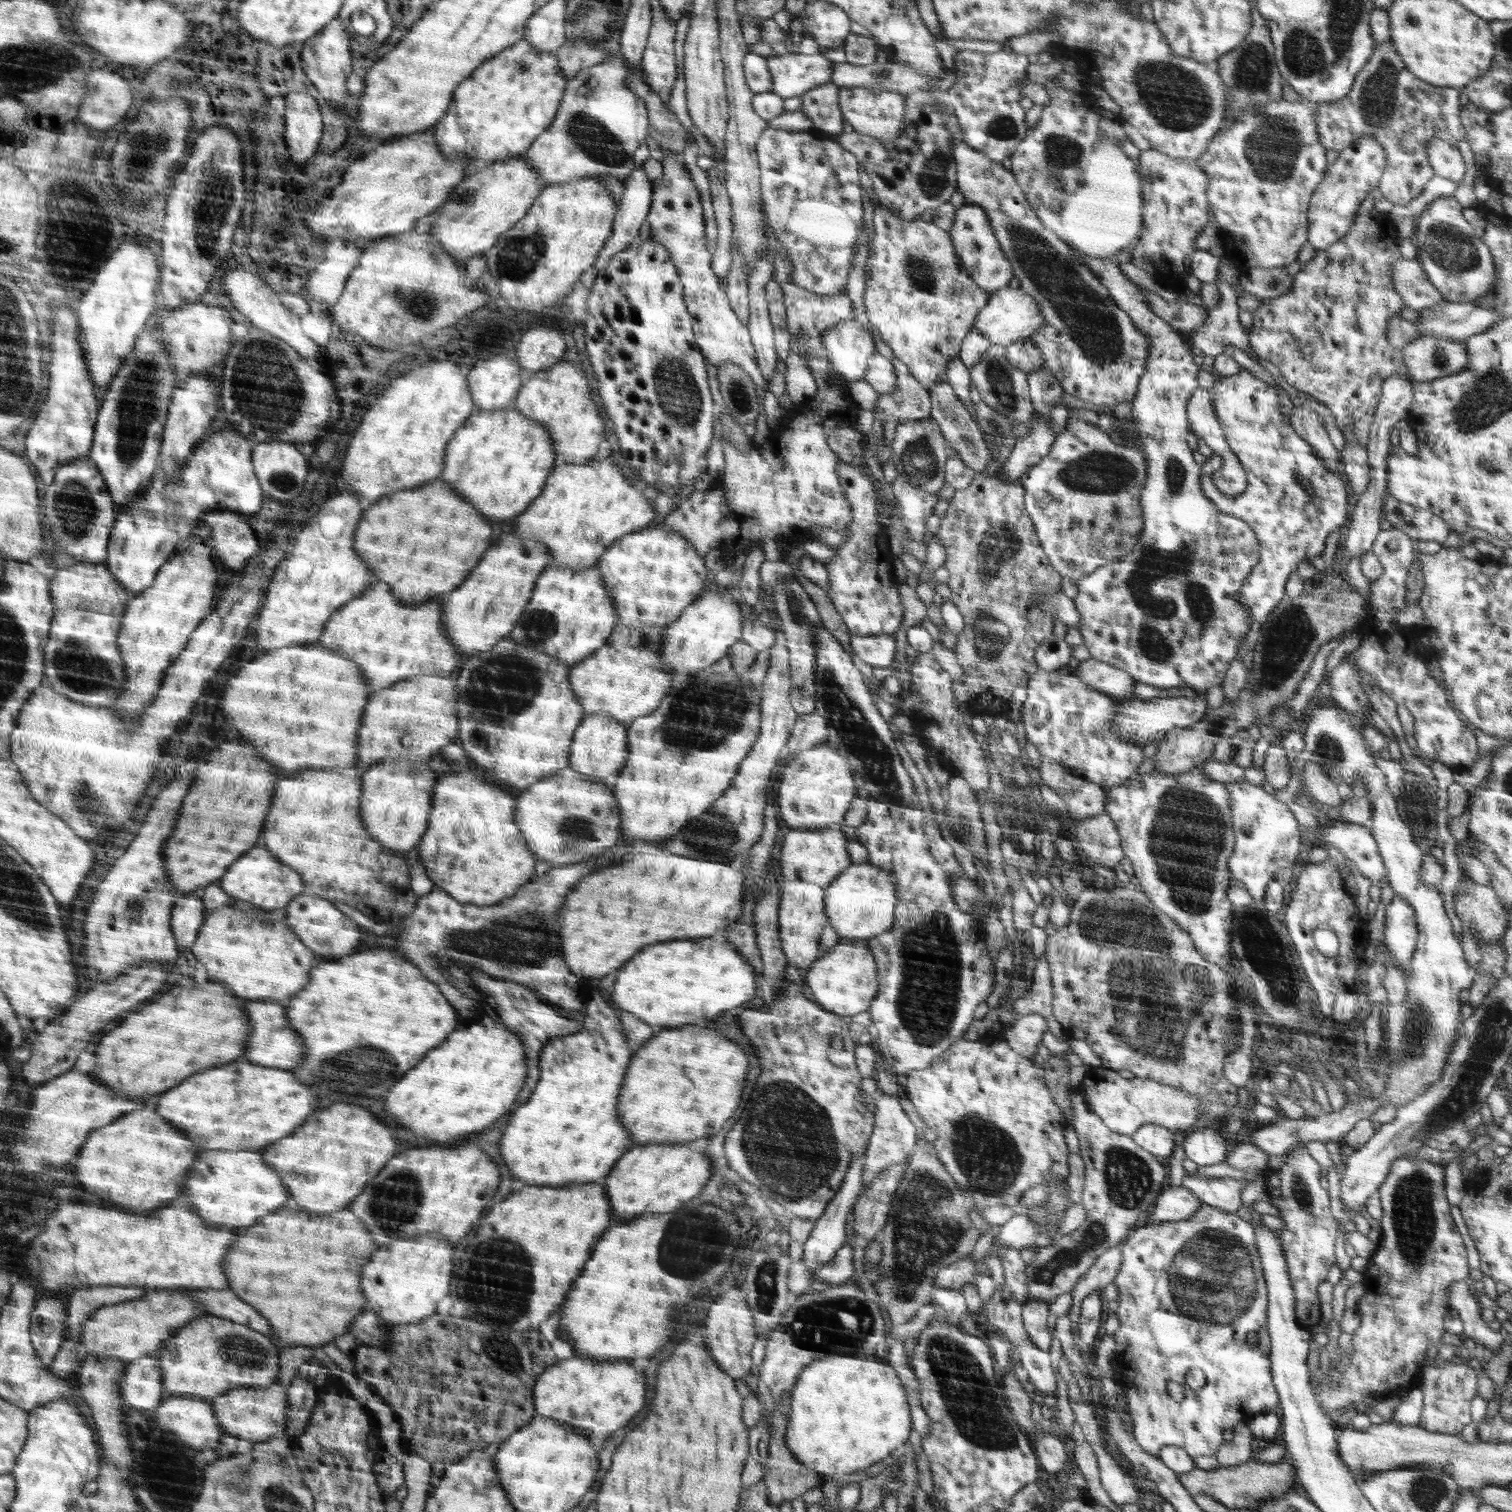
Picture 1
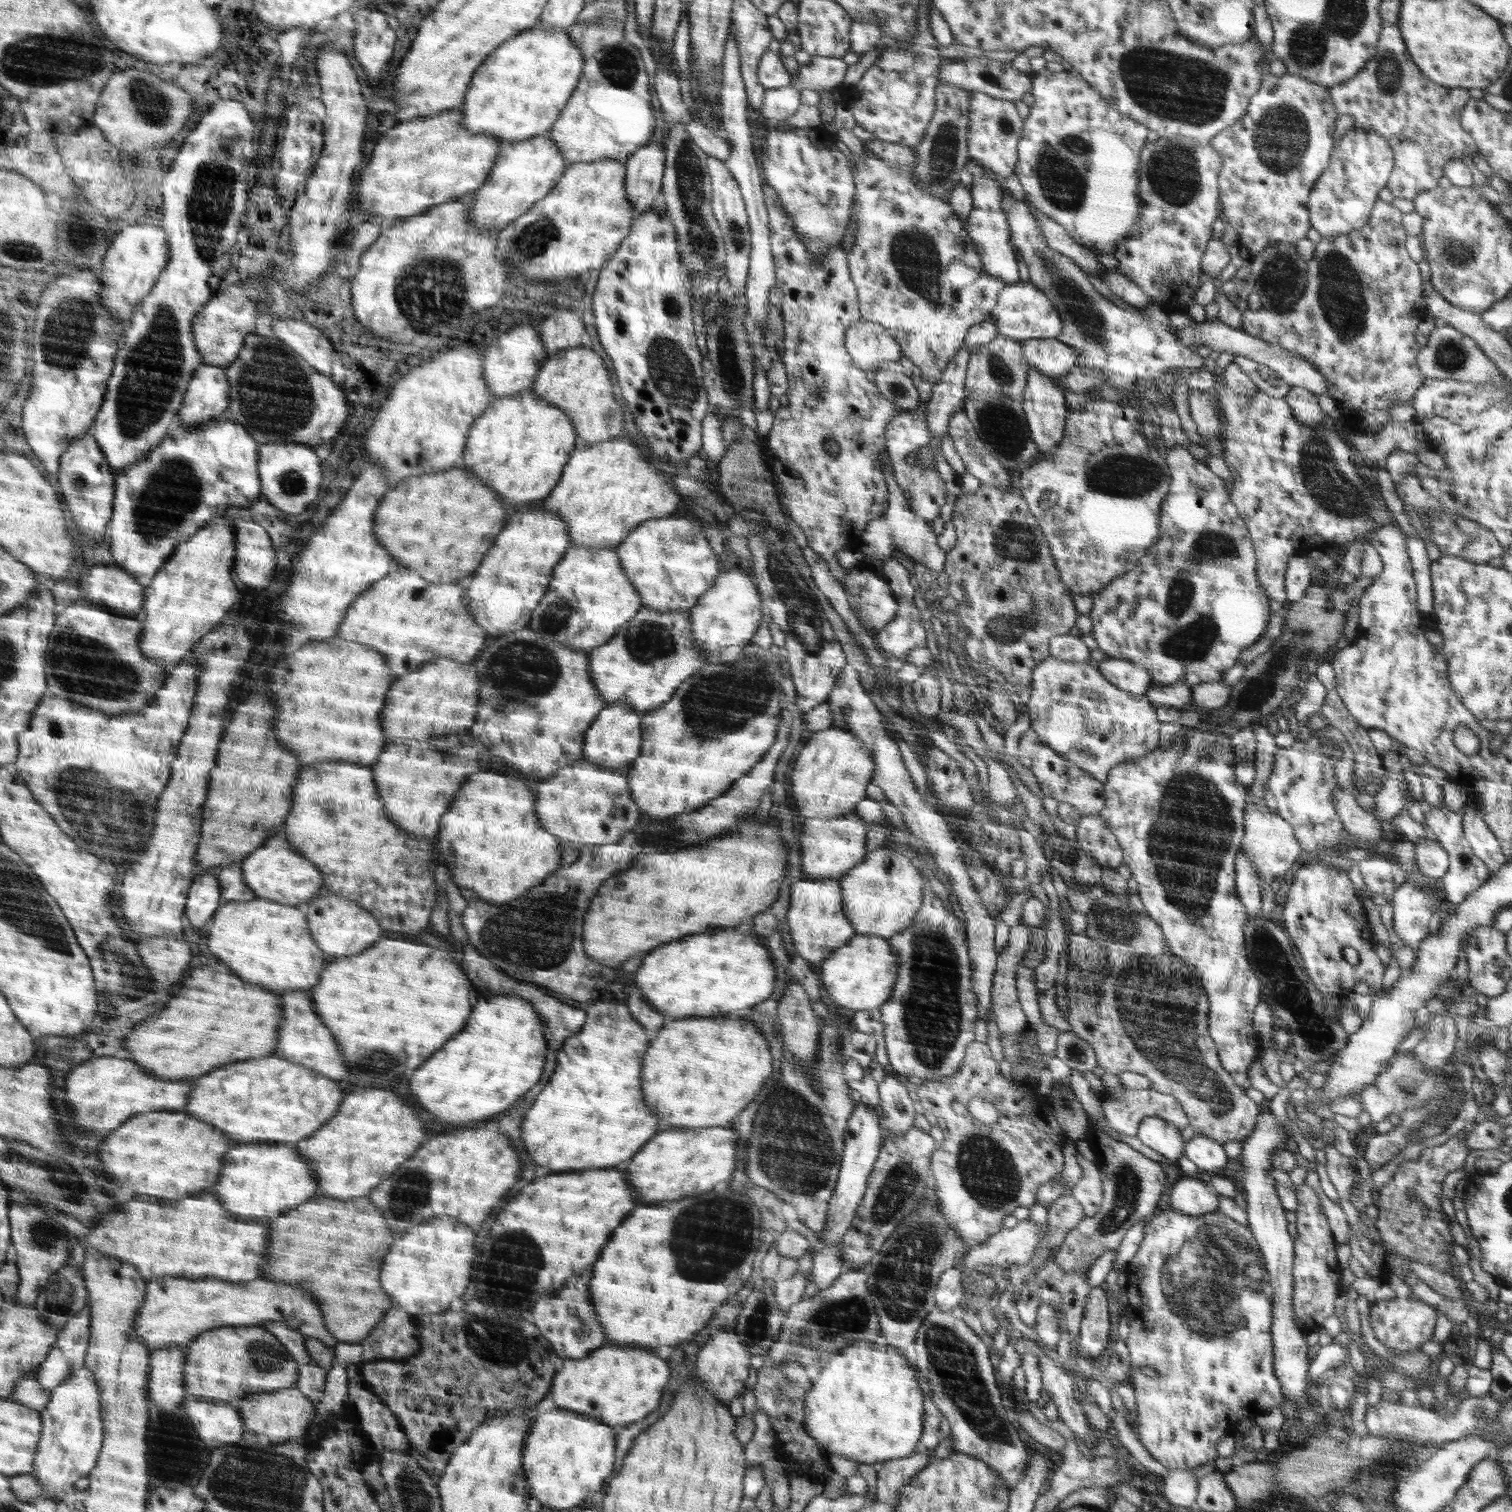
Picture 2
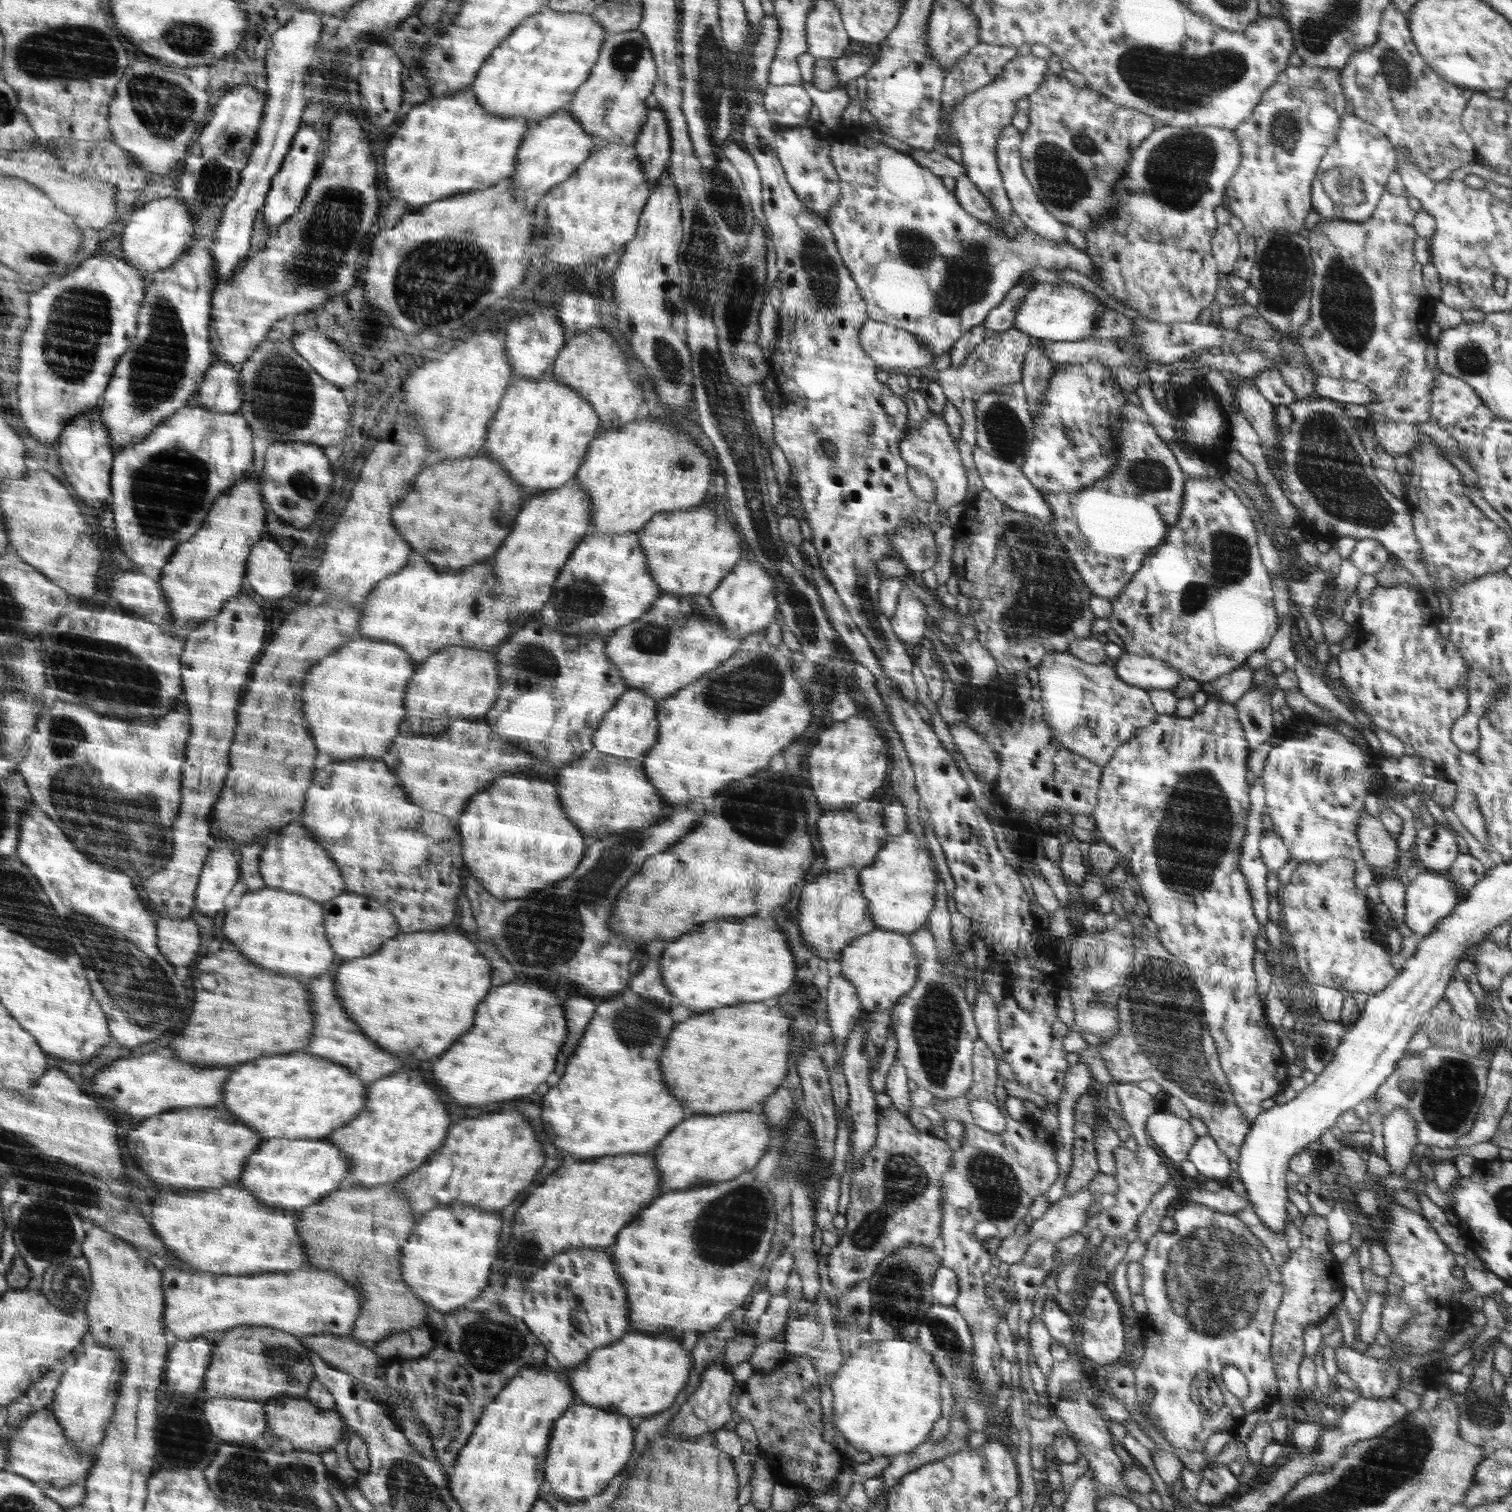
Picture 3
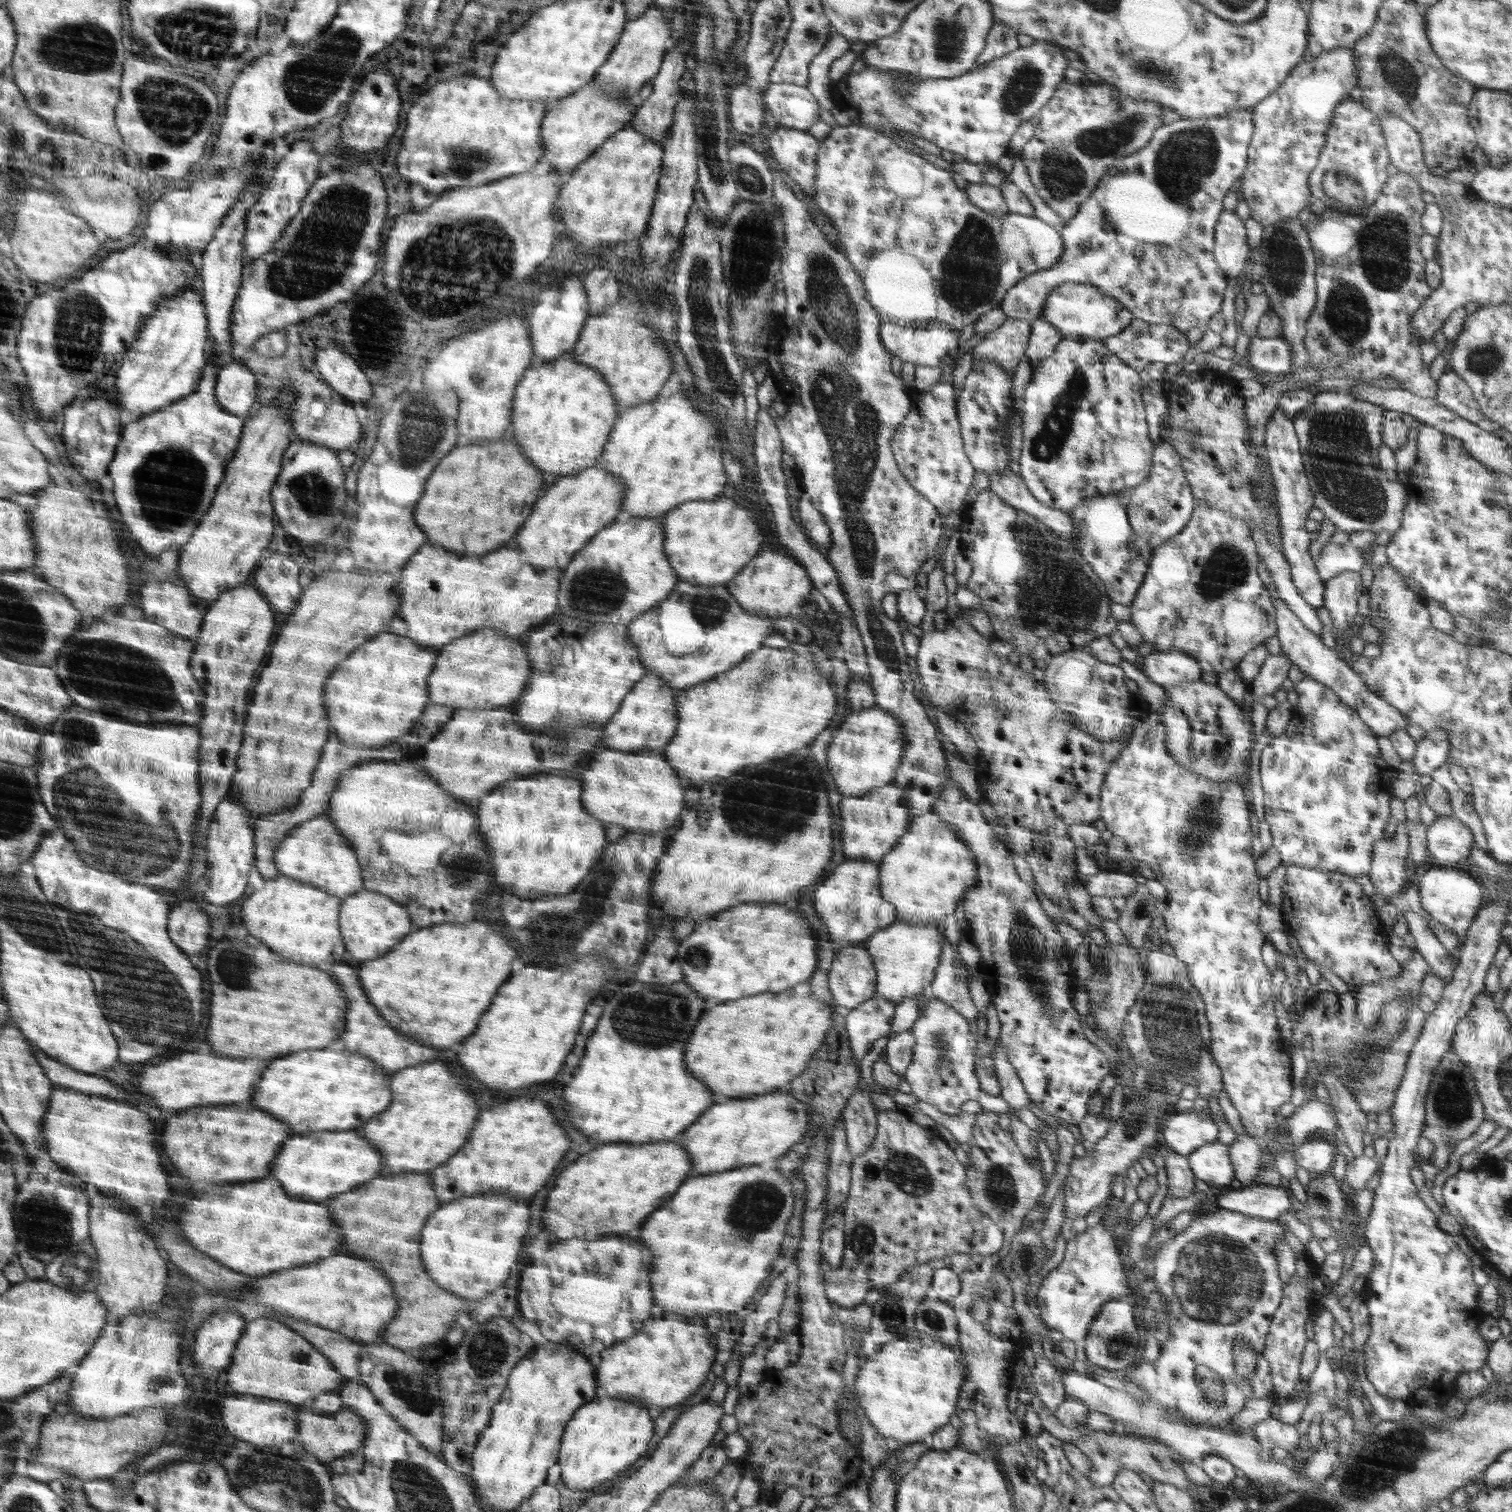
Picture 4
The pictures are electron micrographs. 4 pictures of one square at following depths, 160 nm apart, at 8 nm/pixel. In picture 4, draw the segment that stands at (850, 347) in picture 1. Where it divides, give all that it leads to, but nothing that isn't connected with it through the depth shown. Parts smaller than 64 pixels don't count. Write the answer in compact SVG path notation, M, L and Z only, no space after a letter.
M881 322L879 335L881 342L884 344L884 347L886 347L886 351L888 351L894 359L898 359L902 361L902 363L912 363L914 366L920 365L942 369L951 367L955 362L960 346L962 346L962 340L958 341L958 332L941 322L930 324L924 329L900 326L893 322Z

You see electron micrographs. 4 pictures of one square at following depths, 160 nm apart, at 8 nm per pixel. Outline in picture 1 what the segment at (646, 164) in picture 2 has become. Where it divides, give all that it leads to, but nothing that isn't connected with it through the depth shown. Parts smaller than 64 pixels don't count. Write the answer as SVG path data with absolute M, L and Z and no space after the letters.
M636 167L624 182L623 197L615 218L615 232L594 265L600 272L608 266L614 254L623 252L632 242L639 239L639 230L650 212L653 181L646 171L642 167Z

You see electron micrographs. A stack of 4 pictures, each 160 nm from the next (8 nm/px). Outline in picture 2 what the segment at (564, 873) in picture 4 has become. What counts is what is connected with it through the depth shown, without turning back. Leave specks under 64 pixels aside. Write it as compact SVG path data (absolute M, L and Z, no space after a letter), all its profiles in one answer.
M493 771L474 774L463 782L462 788L455 794L452 806L442 818L444 830L440 830L437 836L441 863L450 871L454 884L459 889L467 888L475 892L482 901L493 905L522 897L528 889L542 884L560 868L563 842L551 832L544 831L543 822L536 813L538 796L528 788L526 781Z

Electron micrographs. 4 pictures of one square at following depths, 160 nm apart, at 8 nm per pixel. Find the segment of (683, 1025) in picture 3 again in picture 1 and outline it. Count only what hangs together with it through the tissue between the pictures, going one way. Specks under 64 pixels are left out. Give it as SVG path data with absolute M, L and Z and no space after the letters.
M706 1024L662 1028L634 1052L628 1082L619 1098L620 1120L632 1130L632 1146L644 1142L692 1142L716 1135L740 1102L749 1062L748 1048L730 1042Z

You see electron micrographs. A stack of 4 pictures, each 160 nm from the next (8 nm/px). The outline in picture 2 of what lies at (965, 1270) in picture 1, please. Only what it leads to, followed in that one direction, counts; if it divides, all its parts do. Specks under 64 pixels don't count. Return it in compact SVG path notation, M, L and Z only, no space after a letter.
M1030 1221L1018 1222L1016 1226L1013 1228L1002 1228L1001 1232L994 1234L991 1238L988 1238L988 1242L984 1242L982 1246L974 1246L968 1254L966 1254L966 1259L963 1260L963 1268L965 1270L970 1270L970 1274L974 1276L978 1276L975 1274L977 1267L983 1266L985 1264L995 1266L996 1270L991 1274L991 1277L995 1281L995 1285L1001 1289L1001 1294L998 1301L998 1308L1000 1312L1005 1314L1011 1326L1022 1332L1024 1339L1030 1339L1037 1343L1040 1347L1042 1347L1042 1352L1053 1359L1060 1367L1066 1375L1073 1376L1073 1372L1071 1370L1066 1370L1064 1368L1064 1362L1061 1361L1061 1357L1058 1354L1055 1348L1049 1348L1042 1340L1040 1340L1040 1336L1036 1334L1036 1330L1032 1328L1028 1328L1026 1324L1022 1322L1020 1319L1020 1314L1018 1314L1018 1309L1014 1306L1013 1292L1014 1292L1014 1284L1005 1279L1008 1277L1008 1270L1011 1264L1026 1264L1030 1262L1030 1259L1034 1256L1035 1249L1041 1245L1042 1239L1046 1236L1047 1232L1046 1227L1048 1222L1044 1223L1044 1225L1036 1225L1036 1223L1030 1223Z

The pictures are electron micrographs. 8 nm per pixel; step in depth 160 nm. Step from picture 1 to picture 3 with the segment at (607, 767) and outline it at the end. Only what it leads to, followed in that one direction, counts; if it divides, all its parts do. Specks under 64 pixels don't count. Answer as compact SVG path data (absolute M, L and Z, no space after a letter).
M629 689L603 718L594 736L593 748L600 753L624 759L638 759L658 740L659 700L644 691Z

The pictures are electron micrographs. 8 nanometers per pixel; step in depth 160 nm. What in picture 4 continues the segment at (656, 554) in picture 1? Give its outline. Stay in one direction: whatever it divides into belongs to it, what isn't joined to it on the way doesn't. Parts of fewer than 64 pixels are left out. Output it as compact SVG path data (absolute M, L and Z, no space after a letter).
M730 495L712 501L687 502L665 513L661 518L666 525L666 542L664 542L666 557L670 559L671 566L678 573L680 581L704 586L728 584L744 570L745 565L758 554L762 546L762 528L756 516L744 504L730 500Z

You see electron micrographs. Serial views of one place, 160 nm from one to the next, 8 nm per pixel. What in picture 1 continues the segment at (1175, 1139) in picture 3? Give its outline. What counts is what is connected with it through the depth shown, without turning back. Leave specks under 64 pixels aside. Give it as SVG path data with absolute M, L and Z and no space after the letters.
M1144 1124L1134 1134L1132 1140L1157 1158L1169 1157L1174 1150L1174 1133L1165 1126Z

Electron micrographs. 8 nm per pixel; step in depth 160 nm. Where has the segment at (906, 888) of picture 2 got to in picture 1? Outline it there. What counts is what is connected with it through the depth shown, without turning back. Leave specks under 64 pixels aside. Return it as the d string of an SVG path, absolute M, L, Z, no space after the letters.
M864 862L851 864L826 888L826 913L842 940L869 939L891 929L897 903L895 875Z

